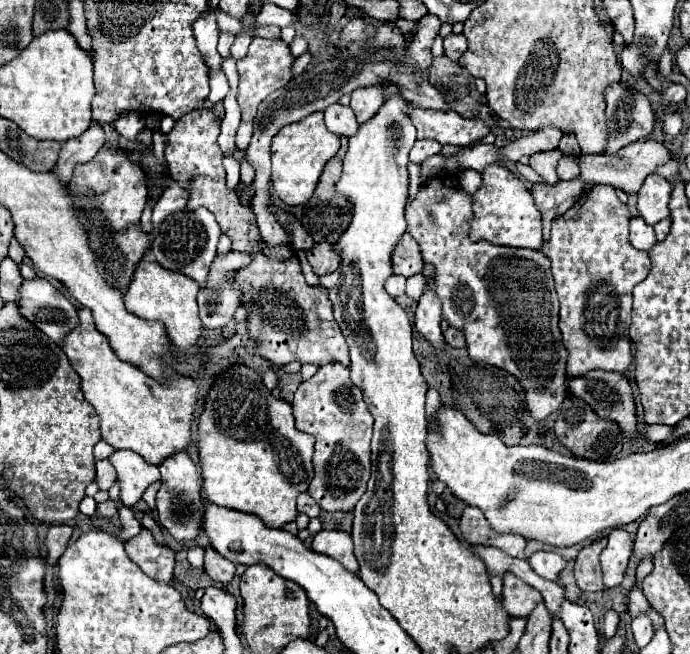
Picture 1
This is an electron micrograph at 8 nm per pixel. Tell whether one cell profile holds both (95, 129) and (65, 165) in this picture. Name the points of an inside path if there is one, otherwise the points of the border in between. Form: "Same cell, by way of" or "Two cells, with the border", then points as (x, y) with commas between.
Same cell, by way of (75, 157)

